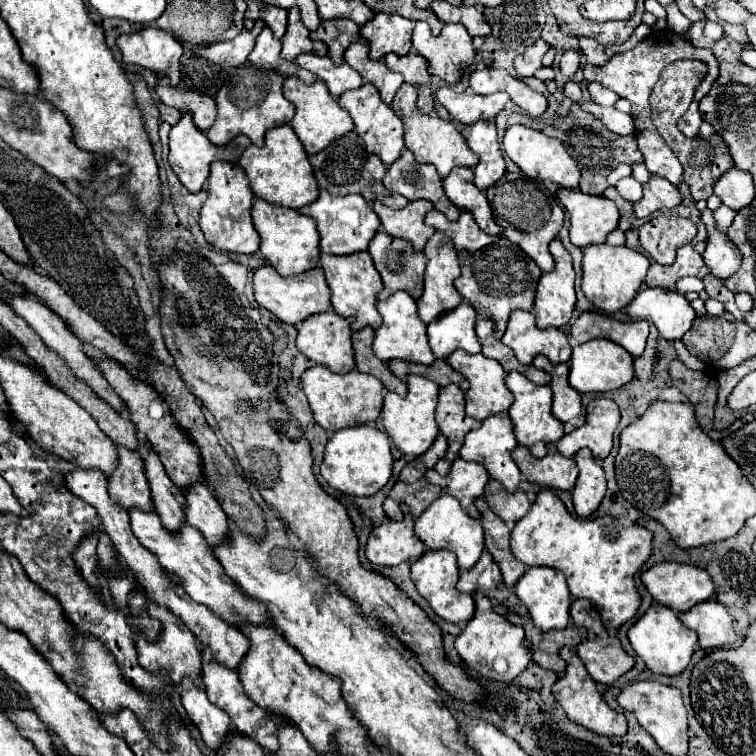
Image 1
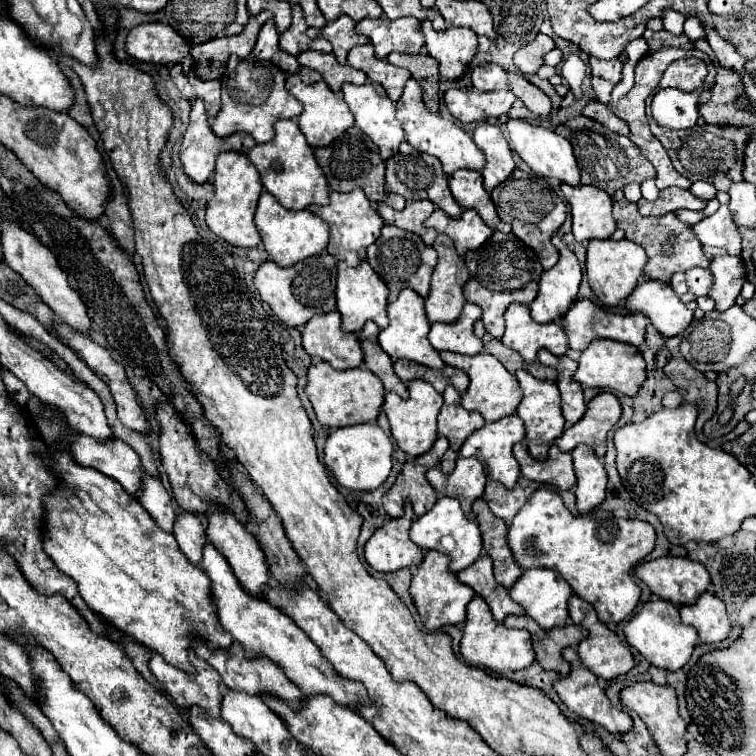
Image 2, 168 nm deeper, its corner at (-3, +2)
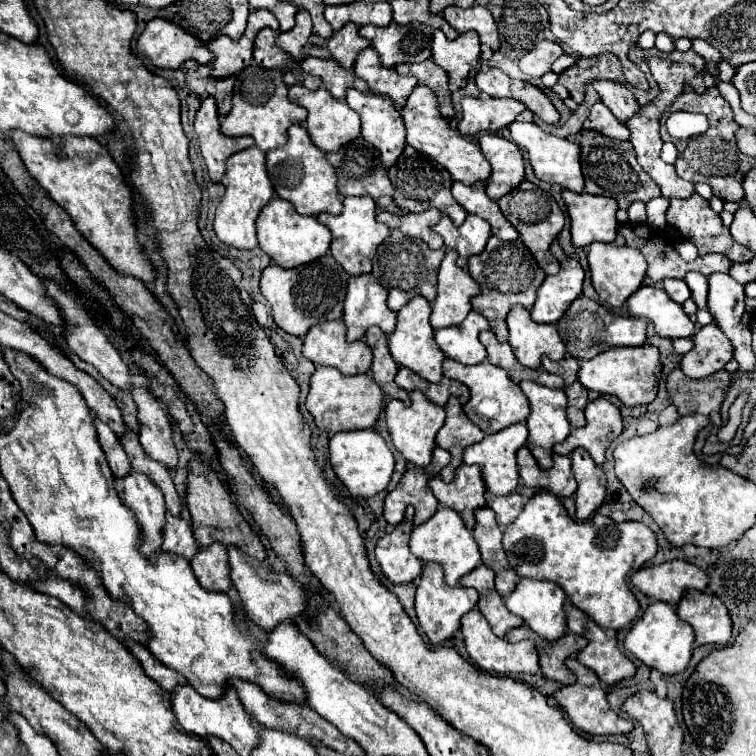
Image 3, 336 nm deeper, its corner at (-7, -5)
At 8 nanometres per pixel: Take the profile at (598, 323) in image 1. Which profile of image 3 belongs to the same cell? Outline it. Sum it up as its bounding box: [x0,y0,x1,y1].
[556,296,646,360]

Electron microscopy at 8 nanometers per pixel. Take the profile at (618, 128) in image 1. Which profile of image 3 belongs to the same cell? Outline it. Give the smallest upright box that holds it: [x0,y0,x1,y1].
[584,102,630,140]

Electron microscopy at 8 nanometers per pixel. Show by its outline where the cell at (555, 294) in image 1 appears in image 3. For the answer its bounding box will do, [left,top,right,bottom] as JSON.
[532,242,584,324]

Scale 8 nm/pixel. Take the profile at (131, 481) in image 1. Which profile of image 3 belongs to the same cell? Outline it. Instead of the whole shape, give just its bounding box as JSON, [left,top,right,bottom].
[162,512,196,560]

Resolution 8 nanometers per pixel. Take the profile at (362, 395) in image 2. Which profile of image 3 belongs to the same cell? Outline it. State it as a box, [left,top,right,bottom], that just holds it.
[306,366,382,434]

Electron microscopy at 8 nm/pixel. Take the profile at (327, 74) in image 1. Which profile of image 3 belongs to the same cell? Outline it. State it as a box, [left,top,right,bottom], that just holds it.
[302,56,368,100]

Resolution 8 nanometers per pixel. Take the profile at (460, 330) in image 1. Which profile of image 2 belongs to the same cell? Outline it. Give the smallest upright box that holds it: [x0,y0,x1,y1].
[428,303,482,355]

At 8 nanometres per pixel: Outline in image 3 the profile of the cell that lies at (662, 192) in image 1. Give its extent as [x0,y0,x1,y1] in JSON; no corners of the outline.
[666,194,754,262]

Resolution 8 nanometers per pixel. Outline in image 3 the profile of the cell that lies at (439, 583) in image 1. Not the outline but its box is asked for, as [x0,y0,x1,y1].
[416,562,478,644]

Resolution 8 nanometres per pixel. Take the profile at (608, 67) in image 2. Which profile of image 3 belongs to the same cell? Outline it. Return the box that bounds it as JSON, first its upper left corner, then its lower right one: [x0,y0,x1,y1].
[592,80,640,122]

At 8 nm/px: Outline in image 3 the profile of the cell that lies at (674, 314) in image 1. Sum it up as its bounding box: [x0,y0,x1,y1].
[628,286,694,338]

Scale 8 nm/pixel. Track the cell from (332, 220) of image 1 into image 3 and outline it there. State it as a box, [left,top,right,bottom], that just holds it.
[318,196,390,276]

